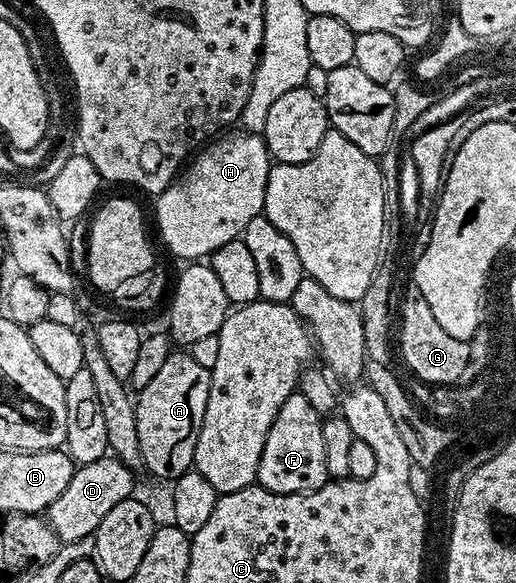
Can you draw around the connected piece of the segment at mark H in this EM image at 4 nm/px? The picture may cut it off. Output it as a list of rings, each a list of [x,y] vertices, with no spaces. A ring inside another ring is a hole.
[[[243,128],[237,131],[237,134],[225,133],[217,137],[199,155],[201,158],[197,157],[187,167],[188,174],[187,170],[181,173],[172,185],[164,189],[155,199],[156,222],[160,225],[160,238],[178,257],[188,258],[184,260],[207,259],[218,248],[222,248],[222,244],[237,241],[243,235],[246,224],[250,224],[250,220],[261,217],[270,169],[268,145],[259,134],[250,134]]]

